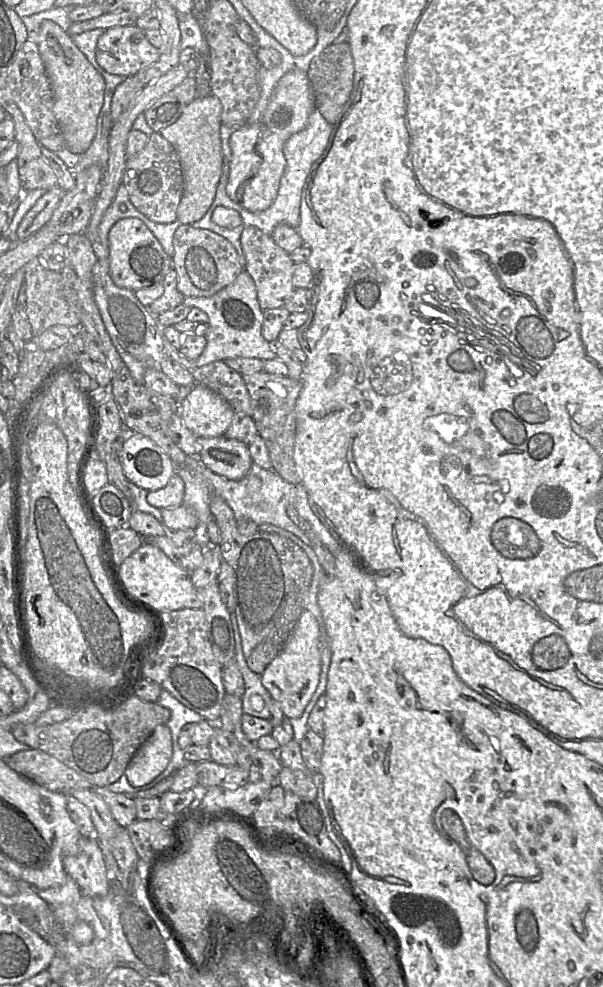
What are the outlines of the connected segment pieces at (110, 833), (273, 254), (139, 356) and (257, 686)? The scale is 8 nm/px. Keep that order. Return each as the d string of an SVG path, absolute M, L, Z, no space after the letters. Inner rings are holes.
M77 789L67 795L75 797L88 807L97 840L109 840L117 833L120 825L115 821L109 806L91 789Z
M254 226L245 227L240 242L245 255L245 270L254 280L261 309L283 307L295 289L292 283L294 264L290 254L279 247L271 235Z
M121 184L111 206L105 212L98 228L98 238L93 243L93 251L97 261L92 270L92 284L94 300L97 304L104 326L132 378L138 384L144 384L144 375L149 369L160 369L162 360L165 359L163 334L158 323L148 307L144 306L135 296L134 291L118 287L110 276L109 269L109 231L120 219L138 218L157 238L166 254L172 258L174 253L173 235L180 225L178 220L171 223L157 223L139 212L131 203L126 188Z
M234 610L233 612L230 612L230 618L232 622L235 640L234 659L237 663L239 670L242 673L245 685L245 691L241 697L243 714L249 714L251 716L261 719L268 719L270 714L272 697L263 686L260 675L253 672L247 665L246 659L243 654L241 637ZM255 694L261 696L264 701L264 707L261 711L255 711L251 707L250 698L252 695Z

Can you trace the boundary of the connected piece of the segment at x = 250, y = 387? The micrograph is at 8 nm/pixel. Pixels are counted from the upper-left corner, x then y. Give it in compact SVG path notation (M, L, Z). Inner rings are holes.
M266 371L242 376L250 396L251 417L258 435L268 448L273 471L286 482L301 484L301 476L293 456L296 436L296 401L301 391L301 380L270 374Z

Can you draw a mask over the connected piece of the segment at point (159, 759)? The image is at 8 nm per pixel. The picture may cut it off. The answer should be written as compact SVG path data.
M160 724L135 753L124 775L133 787L147 785L166 769L171 756L171 732Z

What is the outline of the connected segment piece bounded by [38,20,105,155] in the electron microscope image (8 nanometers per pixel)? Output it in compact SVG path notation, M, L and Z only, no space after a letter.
M52 20L41 22L38 49L51 84L53 113L65 147L72 153L83 155L96 133L97 118L103 106L104 78L76 46L72 36Z

